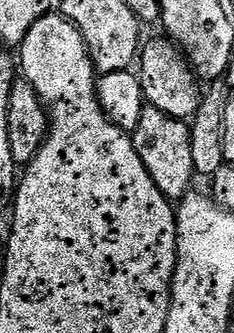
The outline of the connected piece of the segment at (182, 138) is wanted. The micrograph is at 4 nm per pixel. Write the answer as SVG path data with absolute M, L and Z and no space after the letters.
M145 105L142 120L138 120L138 128L131 131L130 137L142 164L146 164L146 172L158 184L158 188L169 200L183 200L193 189L192 178L196 174L194 168L194 151L190 148L192 127L183 118L167 115L161 109Z

